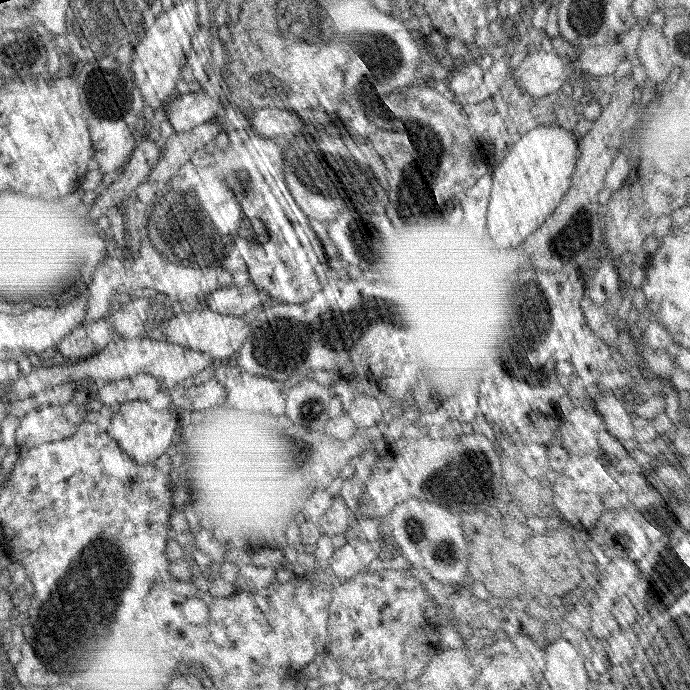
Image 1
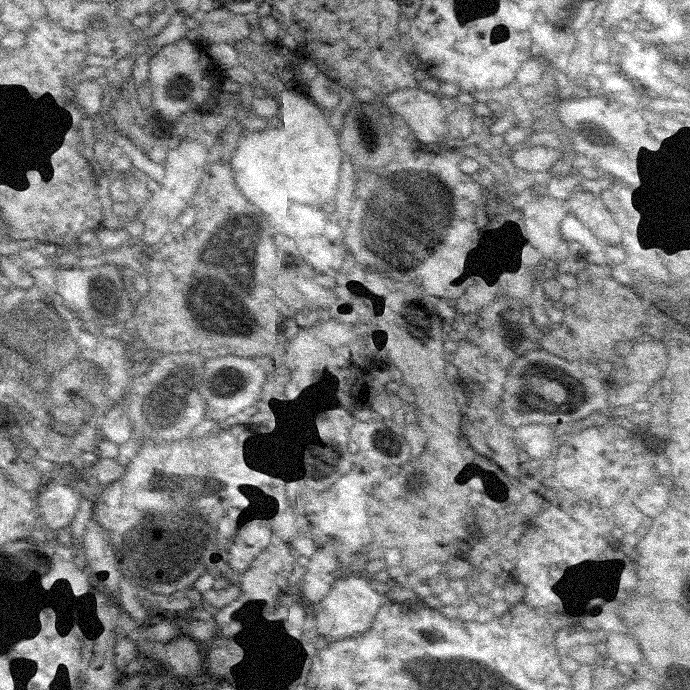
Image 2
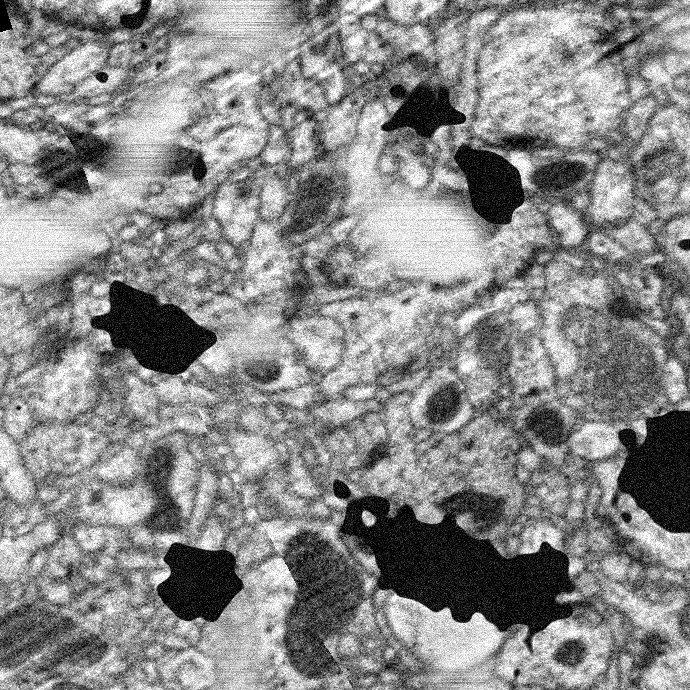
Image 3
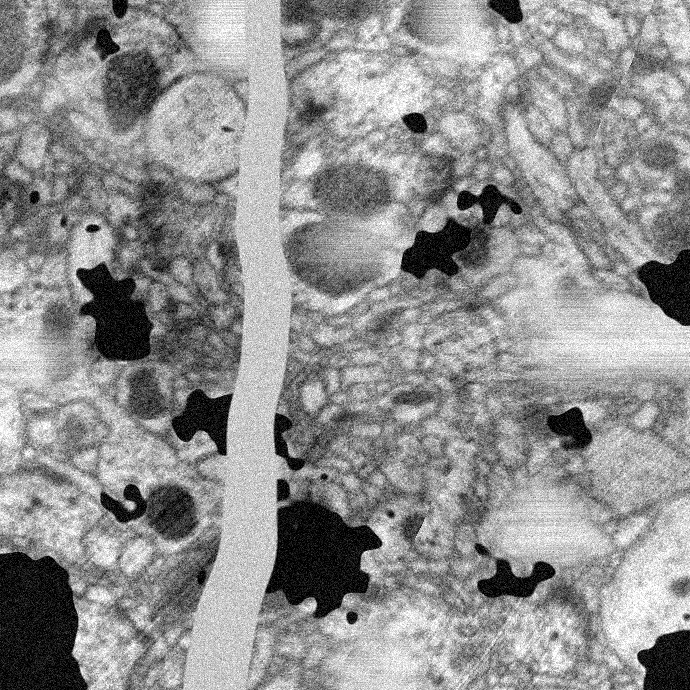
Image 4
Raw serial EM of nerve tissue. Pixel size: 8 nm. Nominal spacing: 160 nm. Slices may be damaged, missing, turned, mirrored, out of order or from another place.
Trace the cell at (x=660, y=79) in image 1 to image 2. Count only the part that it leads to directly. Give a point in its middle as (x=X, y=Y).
(x=221, y=25)

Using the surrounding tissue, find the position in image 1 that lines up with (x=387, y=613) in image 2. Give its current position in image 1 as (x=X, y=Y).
(x=155, y=470)

